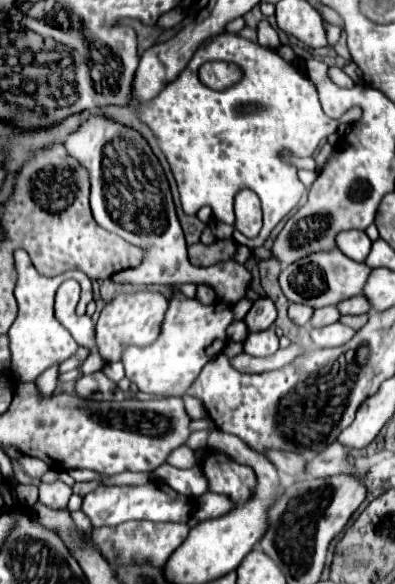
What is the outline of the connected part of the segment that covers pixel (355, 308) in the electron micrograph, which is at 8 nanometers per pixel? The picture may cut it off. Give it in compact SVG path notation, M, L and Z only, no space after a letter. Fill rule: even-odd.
M359 294L359 296L353 296L353 298L339 302L337 310L341 314L365 314L365 312L369 312L369 302L365 300L363 294Z

